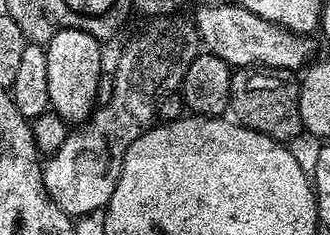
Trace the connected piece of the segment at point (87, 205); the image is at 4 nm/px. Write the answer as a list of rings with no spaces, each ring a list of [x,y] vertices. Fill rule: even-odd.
[[[158,18],[155,19],[154,25],[151,28],[146,28],[134,41],[131,42],[130,46],[123,50],[122,53],[118,56],[118,65],[112,69],[112,75],[114,78],[114,85],[112,86],[112,98],[108,103],[101,105],[93,113],[91,119],[85,121],[81,126],[75,127],[73,131],[67,135],[64,146],[60,146],[60,150],[49,153],[45,157],[44,163],[42,165],[42,181],[46,187],[47,194],[54,200],[56,206],[60,206],[60,210],[64,210],[72,218],[79,218],[78,216],[86,216],[89,212],[94,212],[97,210],[105,209],[106,205],[109,204],[110,199],[112,198],[112,190],[116,190],[116,182],[120,178],[120,170],[122,169],[122,159],[124,154],[128,150],[128,146],[132,146],[132,142],[136,142],[136,138],[141,136],[149,130],[150,127],[155,123],[157,114],[158,114],[158,104],[162,101],[167,94],[175,91],[181,85],[184,74],[188,70],[188,66],[192,61],[194,61],[198,55],[200,55],[199,45],[196,43],[196,32],[189,23],[181,24],[178,20],[166,20],[167,18]]]

